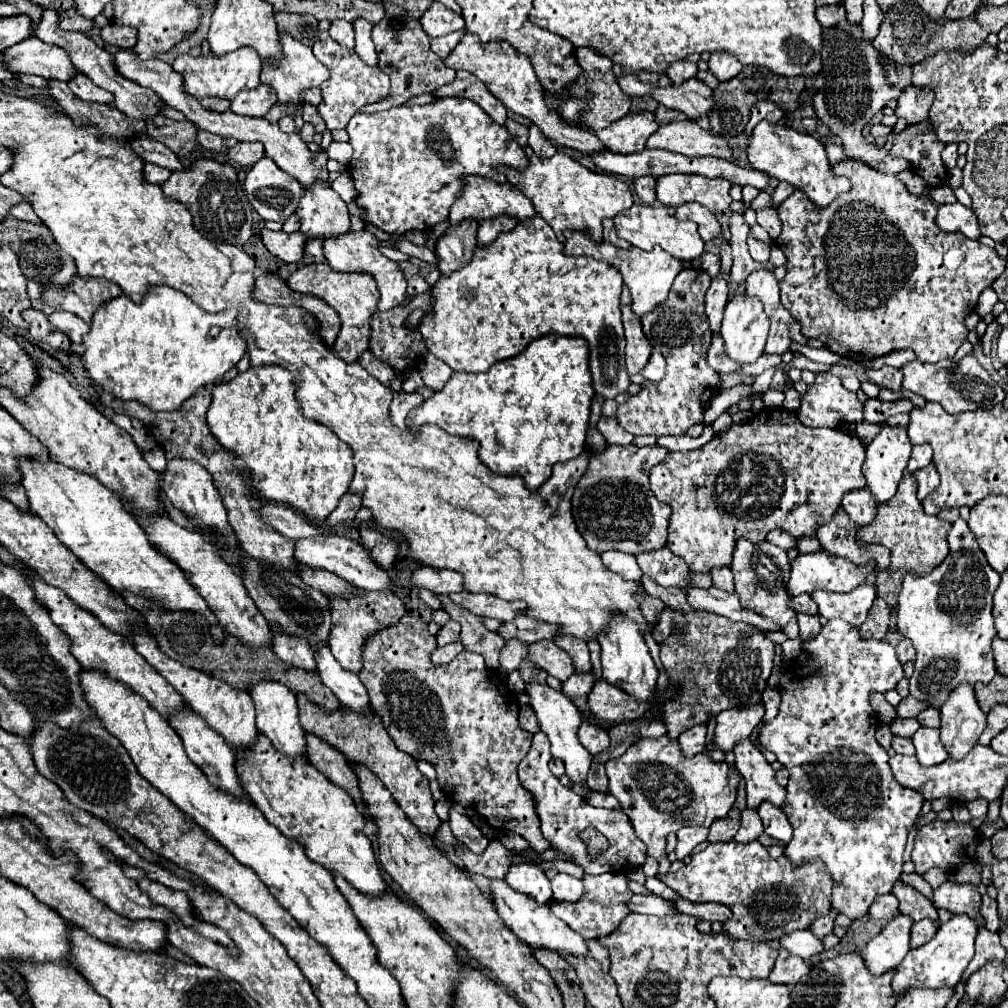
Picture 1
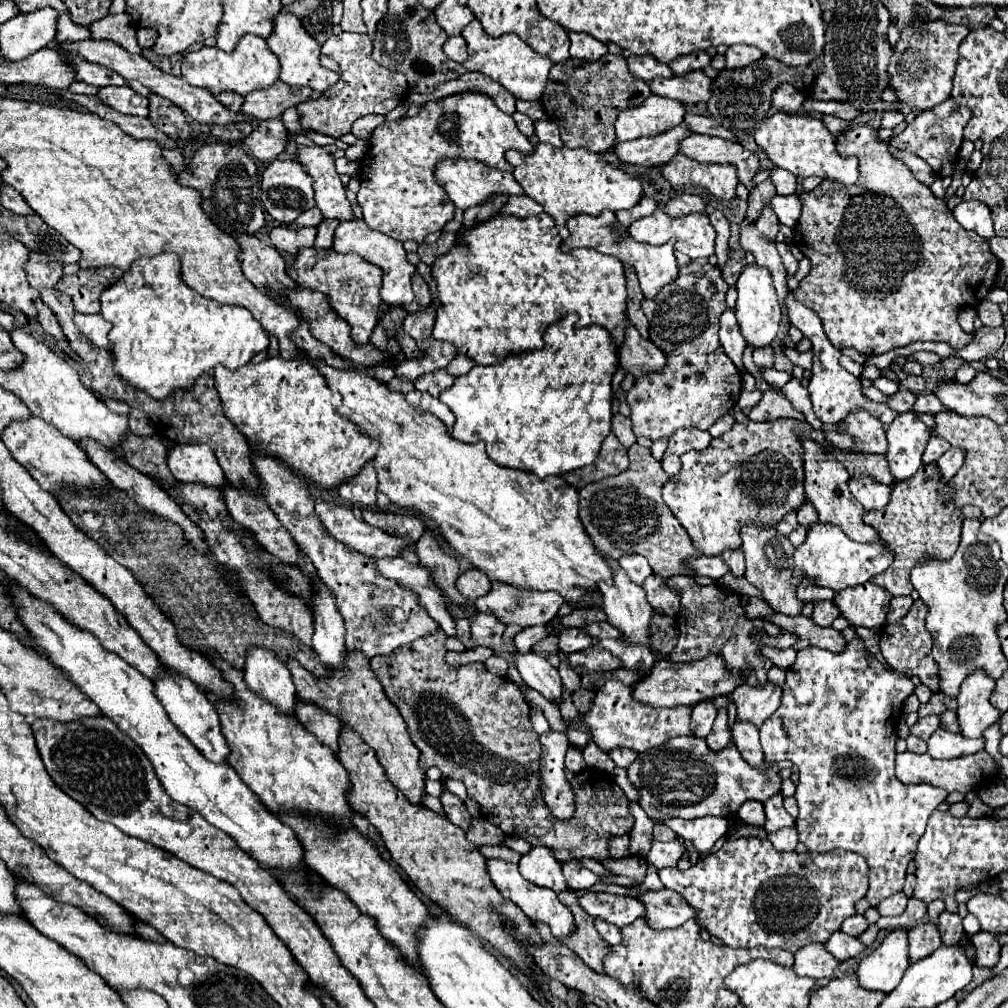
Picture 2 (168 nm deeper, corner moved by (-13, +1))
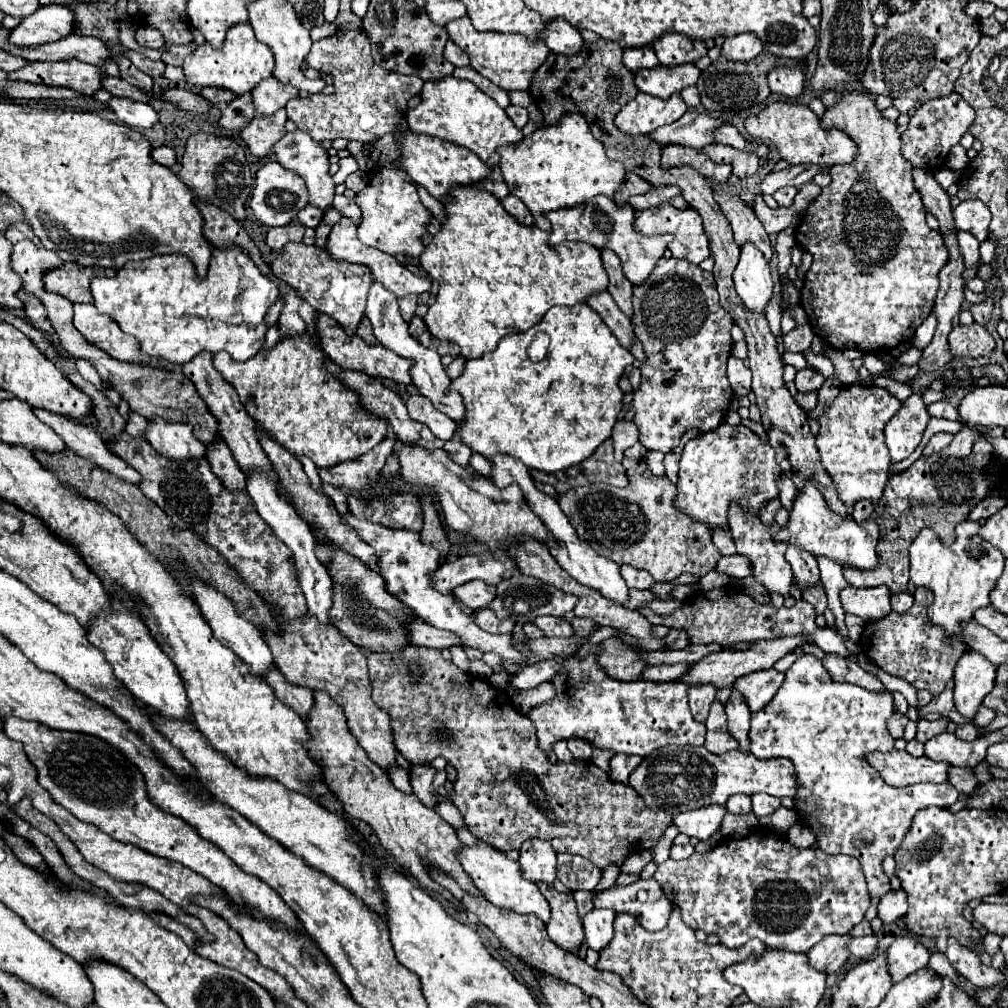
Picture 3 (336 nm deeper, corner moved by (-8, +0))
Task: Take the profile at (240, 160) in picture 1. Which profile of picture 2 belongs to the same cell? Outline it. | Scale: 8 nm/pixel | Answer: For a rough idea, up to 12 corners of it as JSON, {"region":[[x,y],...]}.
{"region":[[282,119],[260,121],[244,137],[258,161],[284,151],[288,129]]}

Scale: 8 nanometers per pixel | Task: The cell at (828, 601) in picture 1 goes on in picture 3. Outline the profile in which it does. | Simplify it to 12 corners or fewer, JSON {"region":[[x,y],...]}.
{"region":[[887,586],[841,592],[845,612],[865,622],[881,620],[891,612]]}

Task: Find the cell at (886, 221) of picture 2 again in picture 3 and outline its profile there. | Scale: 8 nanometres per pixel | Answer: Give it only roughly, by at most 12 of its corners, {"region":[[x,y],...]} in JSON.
{"region":[[845,90],[857,144],[795,228],[801,306],[885,354],[931,314],[949,254],[897,122]]}

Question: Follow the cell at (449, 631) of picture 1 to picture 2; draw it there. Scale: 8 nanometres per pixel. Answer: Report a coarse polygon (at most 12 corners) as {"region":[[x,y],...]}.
{"region":[[490,613],[472,615],[472,643],[498,653],[506,625]]}

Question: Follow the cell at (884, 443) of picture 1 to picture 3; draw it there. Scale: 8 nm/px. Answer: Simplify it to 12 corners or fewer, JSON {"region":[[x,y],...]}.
{"region":[[911,394],[885,426],[893,462],[919,446],[929,414]]}

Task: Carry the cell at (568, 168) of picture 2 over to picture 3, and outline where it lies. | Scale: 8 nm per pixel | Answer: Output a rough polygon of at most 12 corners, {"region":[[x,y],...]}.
{"region":[[583,114],[499,146],[509,192],[545,212],[613,198],[625,166]]}

